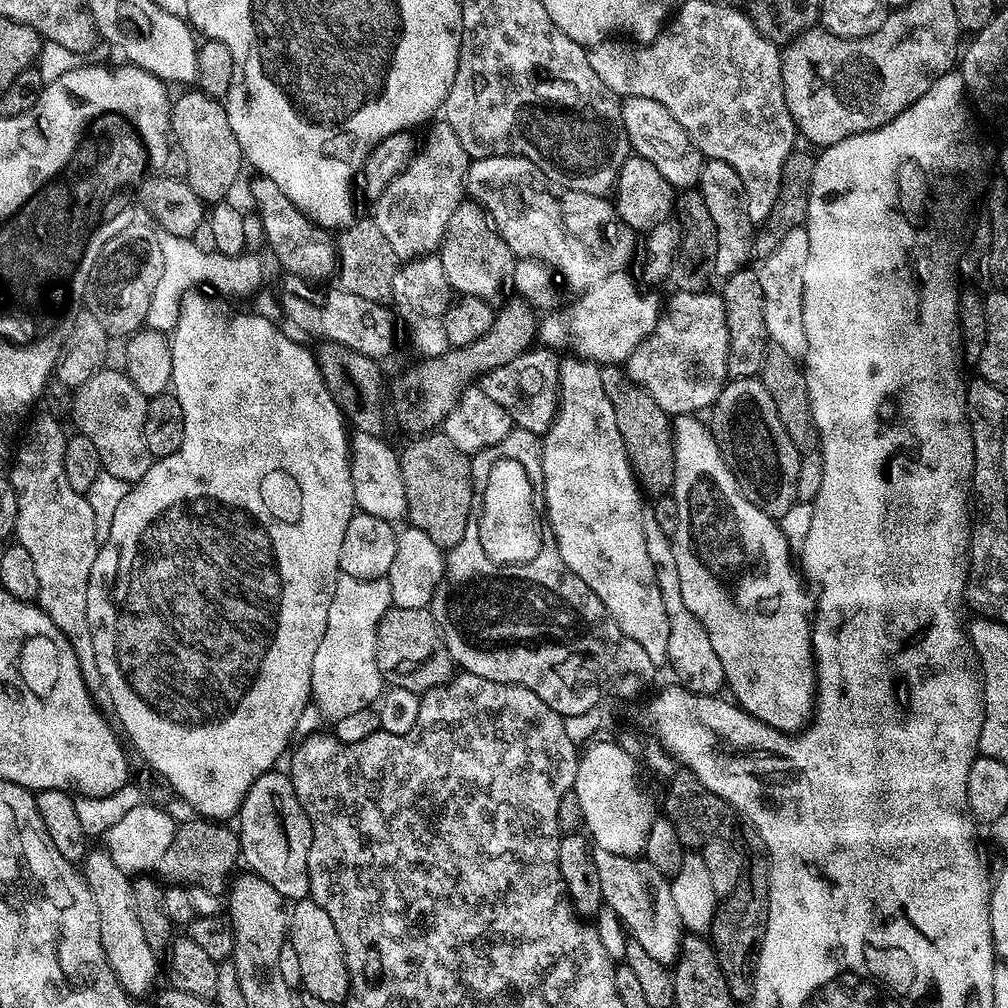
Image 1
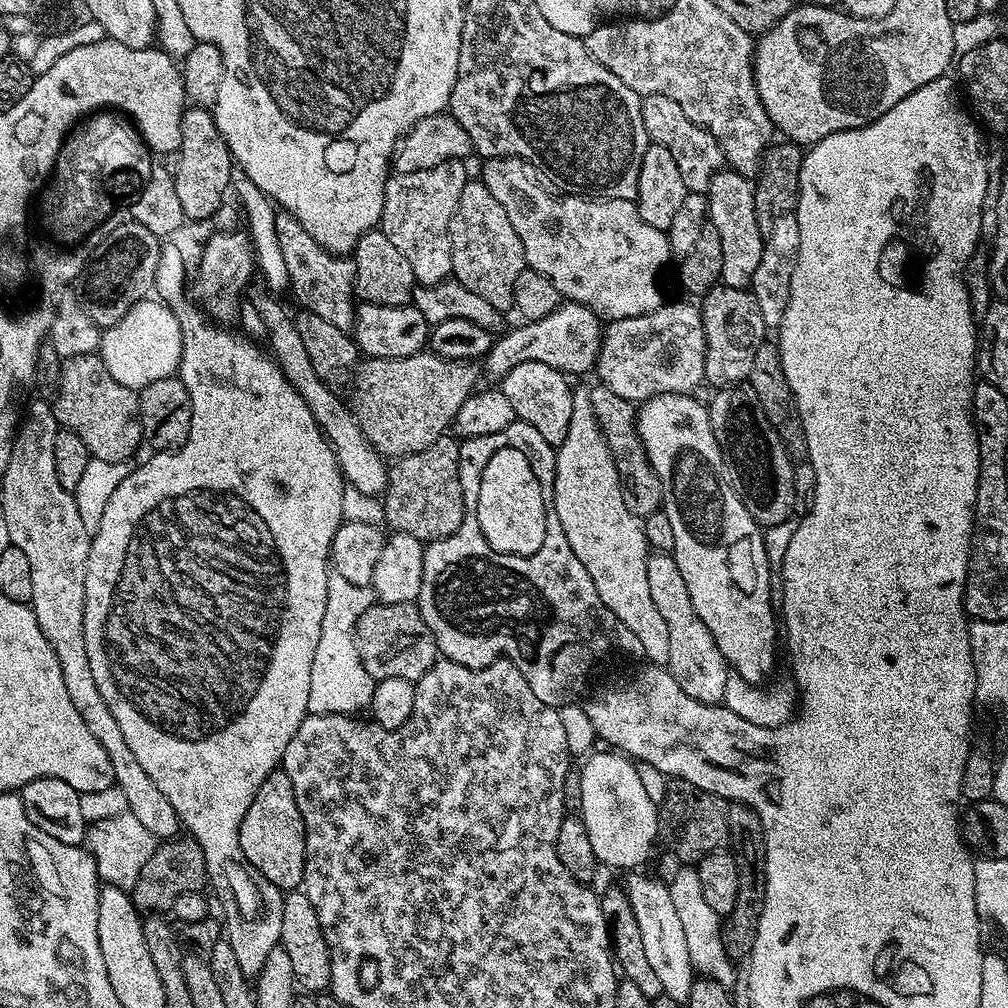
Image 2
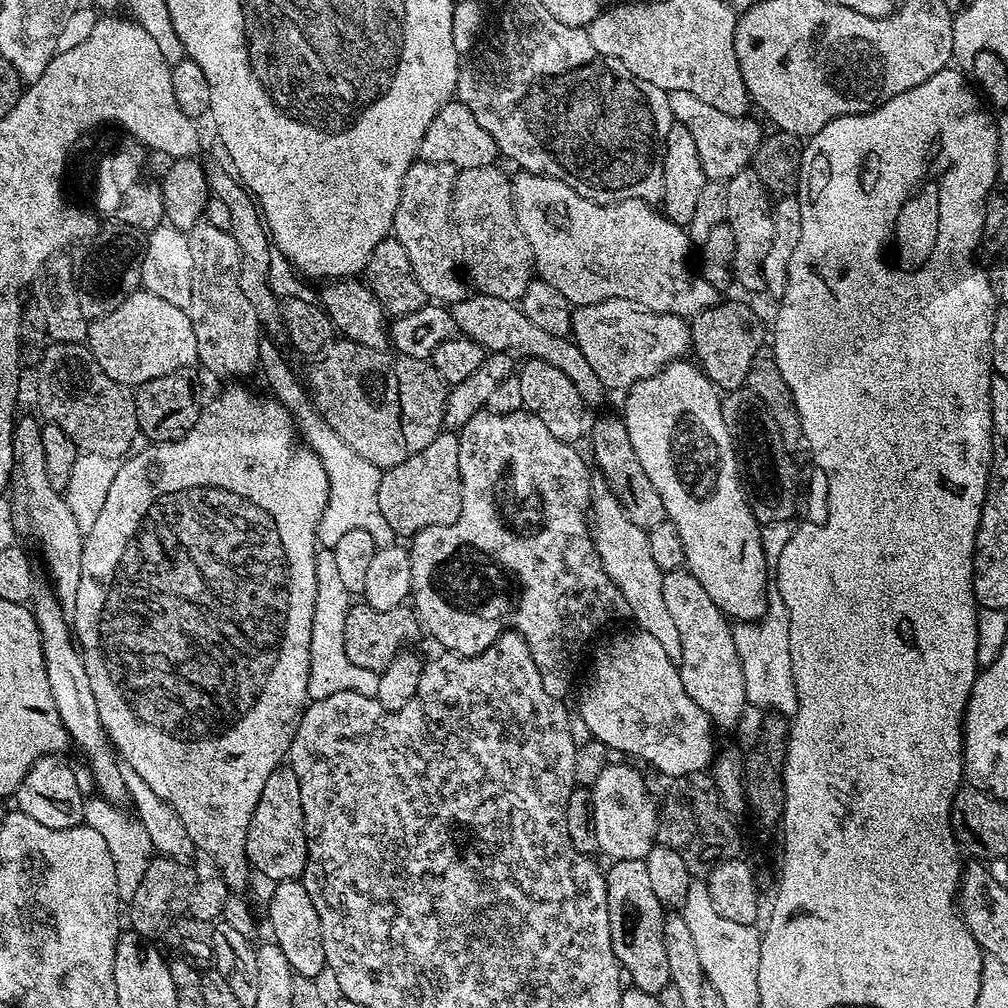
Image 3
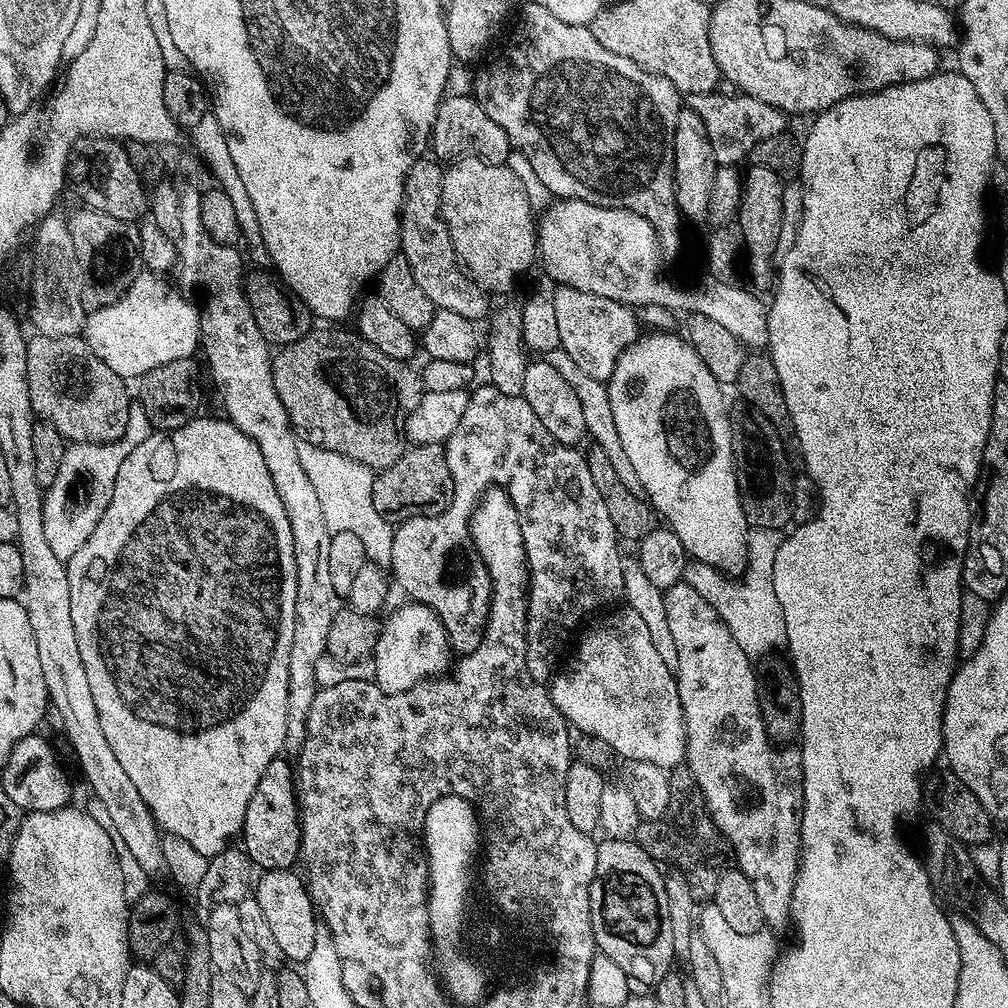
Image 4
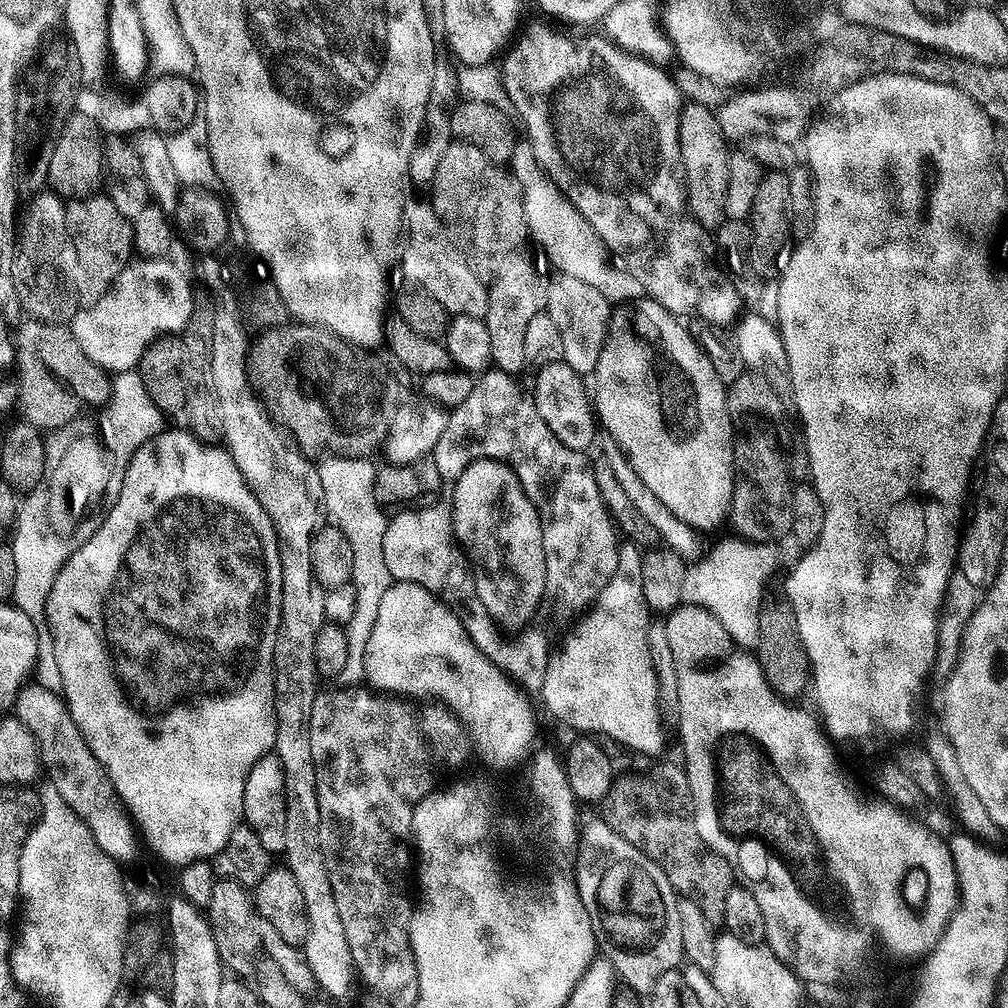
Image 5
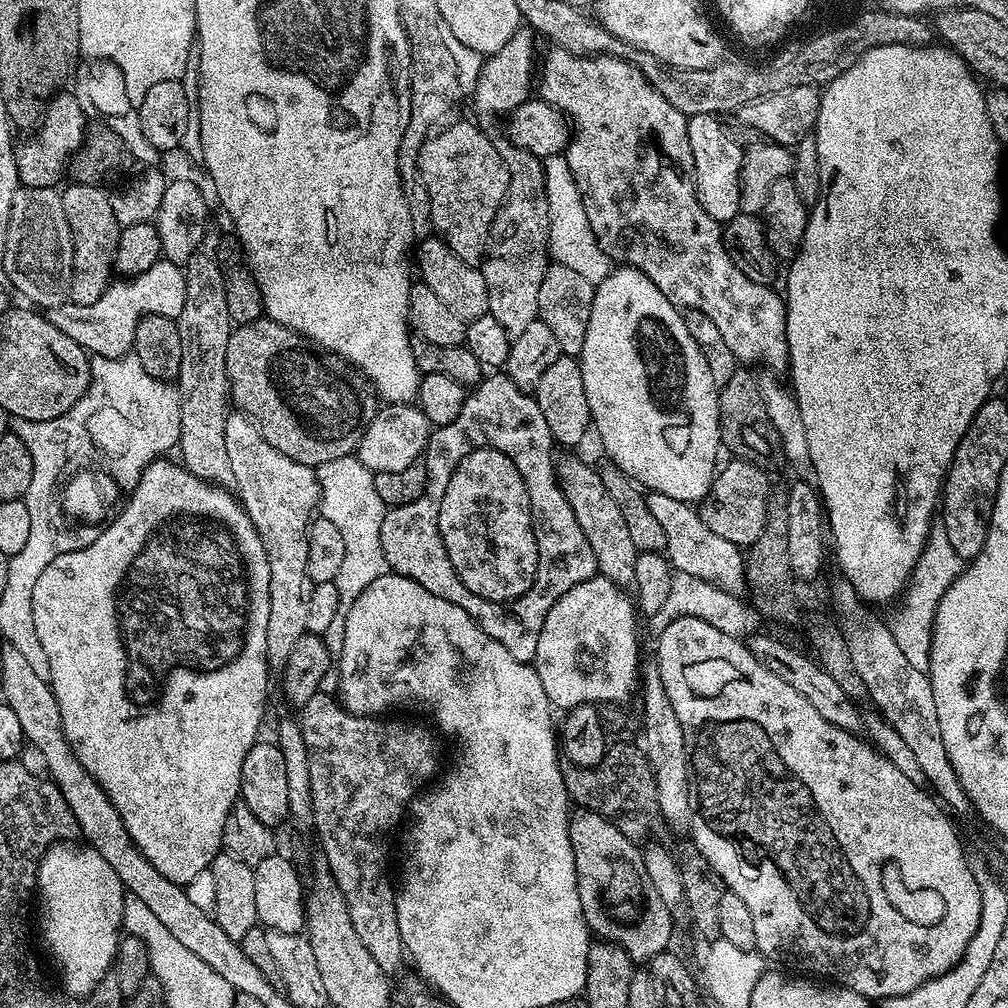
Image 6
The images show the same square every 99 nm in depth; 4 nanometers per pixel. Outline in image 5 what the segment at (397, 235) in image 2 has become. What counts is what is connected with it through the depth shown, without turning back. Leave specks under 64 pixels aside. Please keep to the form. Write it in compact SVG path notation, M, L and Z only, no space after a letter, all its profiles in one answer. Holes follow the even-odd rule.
M409 199L404 206L406 239L402 244L399 267L404 267L403 279L414 282L426 294L438 298L449 317L469 316L483 320L488 309L488 284L480 281L473 265L454 246L454 242L440 226L438 214L431 203Z

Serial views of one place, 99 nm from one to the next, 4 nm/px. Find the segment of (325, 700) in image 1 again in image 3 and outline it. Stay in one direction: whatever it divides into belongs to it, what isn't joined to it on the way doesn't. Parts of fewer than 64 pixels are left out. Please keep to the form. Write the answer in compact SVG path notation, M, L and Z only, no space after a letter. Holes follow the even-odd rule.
M320 548L316 554L316 601L310 634L310 670L308 671L308 700L330 698L339 692L376 691L377 673L362 666L354 666L346 658L346 614L350 607L350 594L338 574L331 548Z

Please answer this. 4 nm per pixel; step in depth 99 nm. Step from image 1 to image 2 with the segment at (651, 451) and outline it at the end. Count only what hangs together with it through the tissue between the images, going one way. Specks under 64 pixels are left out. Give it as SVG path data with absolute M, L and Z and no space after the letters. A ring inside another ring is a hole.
M596 382L593 388L587 389L590 406L594 406L594 418L598 418L598 426L610 446L610 454L614 458L614 466L618 470L620 485L626 498L626 506L638 517L649 516L661 511L664 502L664 491L654 466L650 466L650 458L642 446L642 438L636 429L638 408L635 403L621 398L610 390L610 386Z

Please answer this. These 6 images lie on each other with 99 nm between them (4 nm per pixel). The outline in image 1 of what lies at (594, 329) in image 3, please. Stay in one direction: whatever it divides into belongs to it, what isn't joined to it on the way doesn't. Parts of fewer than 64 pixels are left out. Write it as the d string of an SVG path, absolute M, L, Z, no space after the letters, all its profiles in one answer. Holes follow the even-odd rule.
M673 291L656 328L631 352L626 375L673 417L711 409L728 375L728 331L724 303L711 291Z

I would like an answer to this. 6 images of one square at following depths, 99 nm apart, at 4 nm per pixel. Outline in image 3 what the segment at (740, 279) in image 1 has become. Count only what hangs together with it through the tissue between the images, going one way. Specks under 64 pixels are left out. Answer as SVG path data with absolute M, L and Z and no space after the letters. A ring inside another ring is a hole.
M736 300L718 302L712 308L702 310L691 317L692 330L691 355L704 377L724 394L736 394L747 385L750 374L750 362L754 354L765 347L766 328L760 325L756 312L748 304L739 304Z

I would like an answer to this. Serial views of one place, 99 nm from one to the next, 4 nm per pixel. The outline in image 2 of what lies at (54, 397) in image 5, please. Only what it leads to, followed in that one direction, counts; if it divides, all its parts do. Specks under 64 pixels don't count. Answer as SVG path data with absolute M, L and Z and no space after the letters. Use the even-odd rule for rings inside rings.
M99 355L73 356L63 364L60 389L56 392L56 400L51 401L57 425L78 434L91 459L111 464L131 461L131 456L142 448L139 395L122 386L122 382L114 382Z

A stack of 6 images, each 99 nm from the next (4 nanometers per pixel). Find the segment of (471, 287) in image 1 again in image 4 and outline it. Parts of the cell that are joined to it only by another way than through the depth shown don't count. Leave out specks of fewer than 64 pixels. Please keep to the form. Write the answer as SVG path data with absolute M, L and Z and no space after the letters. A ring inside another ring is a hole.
M462 156L451 161L444 168L440 213L448 227L456 257L473 282L485 292L495 294L510 291L515 286L516 279L532 263L537 263L538 220L535 215L532 217L534 207L527 197L521 179L506 164L491 164L489 160L479 160L476 156Z

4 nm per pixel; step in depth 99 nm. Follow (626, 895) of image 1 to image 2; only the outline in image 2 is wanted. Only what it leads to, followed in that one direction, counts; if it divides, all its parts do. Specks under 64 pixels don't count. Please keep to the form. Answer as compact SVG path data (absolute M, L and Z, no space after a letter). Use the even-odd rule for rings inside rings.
M640 870L633 871L628 876L629 880L622 884L634 916L638 918L638 928L642 930L642 947L646 949L650 966L654 966L658 979L662 981L664 995L681 1002L687 1001L694 979L694 965L690 950L686 950L682 921L678 919L678 910L674 910L667 883L655 875L643 876L642 873L644 872Z

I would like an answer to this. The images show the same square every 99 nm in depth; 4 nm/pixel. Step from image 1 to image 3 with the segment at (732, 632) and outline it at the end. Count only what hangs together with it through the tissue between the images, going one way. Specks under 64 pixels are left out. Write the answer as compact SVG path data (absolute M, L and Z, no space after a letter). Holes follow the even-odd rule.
M683 359L676 360L673 364L667 364L662 371L650 378L637 380L631 388L627 389L625 396L628 397L624 400L622 419L626 426L626 434L630 434L630 446L634 446L634 454L638 454L638 462L642 462L642 470L646 470L646 478L650 478L650 482L654 482L654 490L658 490L658 494L662 494L662 506L666 506L668 519L678 530L680 545L684 547L684 563L687 572L700 583L702 590L710 598L710 602L714 602L714 606L720 609L729 621L755 622L759 620L767 610L770 599L769 593L764 593L767 588L770 588L770 569L766 562L766 554L762 550L762 538L760 537L762 525L754 518L748 505L748 499L744 497L744 486L740 483L738 475L738 452L732 443L732 436L726 430L726 422L722 422L720 410L722 400L718 395L716 385L704 377L704 373L695 363Z

